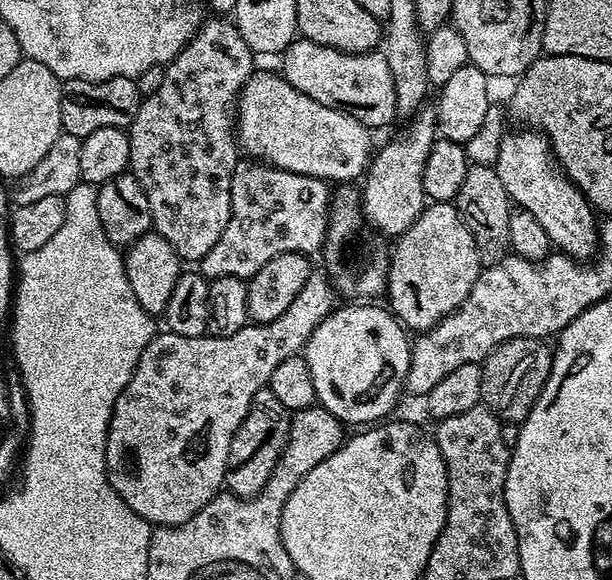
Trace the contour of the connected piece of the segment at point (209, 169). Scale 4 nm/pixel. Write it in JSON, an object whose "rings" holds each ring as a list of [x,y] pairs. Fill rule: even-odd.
{"rings":[[[209,16],[202,21],[201,27],[197,30],[197,35],[189,41],[185,48],[181,50],[177,55],[173,57],[173,61],[169,63],[168,66],[164,67],[165,75],[163,76],[163,84],[159,84],[158,90],[156,92],[151,92],[151,96],[141,99],[141,107],[139,112],[135,116],[135,120],[131,125],[128,126],[129,132],[129,143],[131,144],[131,156],[129,157],[129,170],[135,176],[135,180],[139,180],[139,188],[143,188],[144,194],[147,195],[147,204],[151,204],[151,220],[153,221],[153,230],[159,235],[163,236],[163,240],[167,240],[167,244],[171,244],[171,248],[175,248],[175,252],[182,260],[182,263],[193,264],[200,263],[203,256],[207,256],[207,252],[211,252],[211,248],[215,248],[215,244],[219,244],[219,236],[223,236],[223,228],[227,228],[227,220],[231,216],[231,180],[233,179],[233,173],[237,167],[239,161],[239,147],[235,141],[234,135],[231,133],[231,107],[234,105],[235,99],[238,94],[241,93],[241,89],[247,84],[247,80],[255,73],[255,65],[253,66],[253,61],[255,61],[255,55],[251,48],[247,48],[247,40],[243,40],[243,36],[239,36],[236,26],[233,25],[232,21],[225,16]]]}

